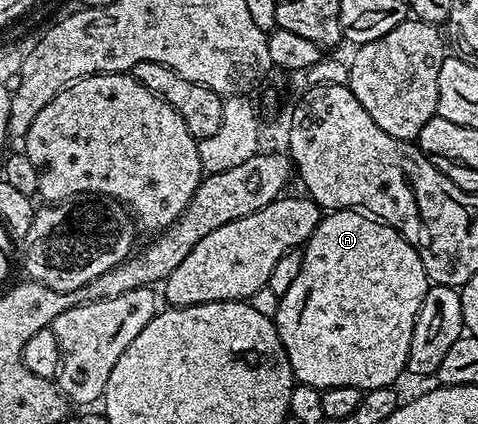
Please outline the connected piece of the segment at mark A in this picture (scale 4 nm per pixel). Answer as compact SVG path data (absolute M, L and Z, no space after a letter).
M334 210L325 213L319 224L314 228L312 235L302 247L304 259L302 260L302 272L298 272L294 284L286 288L286 292L280 295L280 306L276 310L274 319L276 330L280 333L282 344L286 348L286 356L290 360L293 379L299 385L312 386L321 392L335 386L349 386L358 388L362 392L377 390L383 386L395 387L400 373L405 373L410 352L410 340L414 336L414 324L418 320L418 312L422 308L422 300L429 288L426 268L422 268L422 260L418 252L412 247L403 234L399 234L393 226L388 226L378 218L371 217L358 210Z

